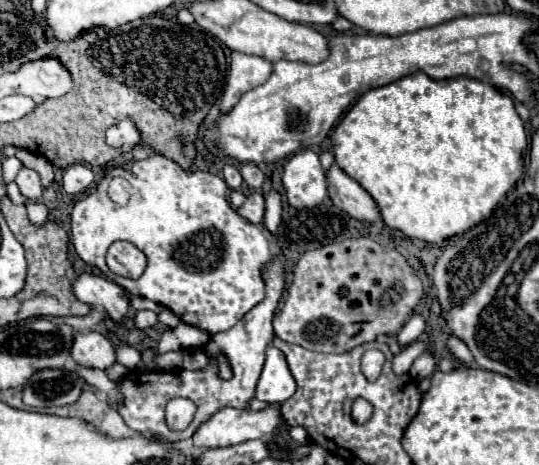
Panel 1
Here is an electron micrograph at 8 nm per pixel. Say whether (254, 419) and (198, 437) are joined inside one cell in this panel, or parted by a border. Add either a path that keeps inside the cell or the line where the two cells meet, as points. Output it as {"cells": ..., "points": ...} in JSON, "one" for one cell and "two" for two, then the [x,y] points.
{"cells":"one","points":[[241,422]]}

